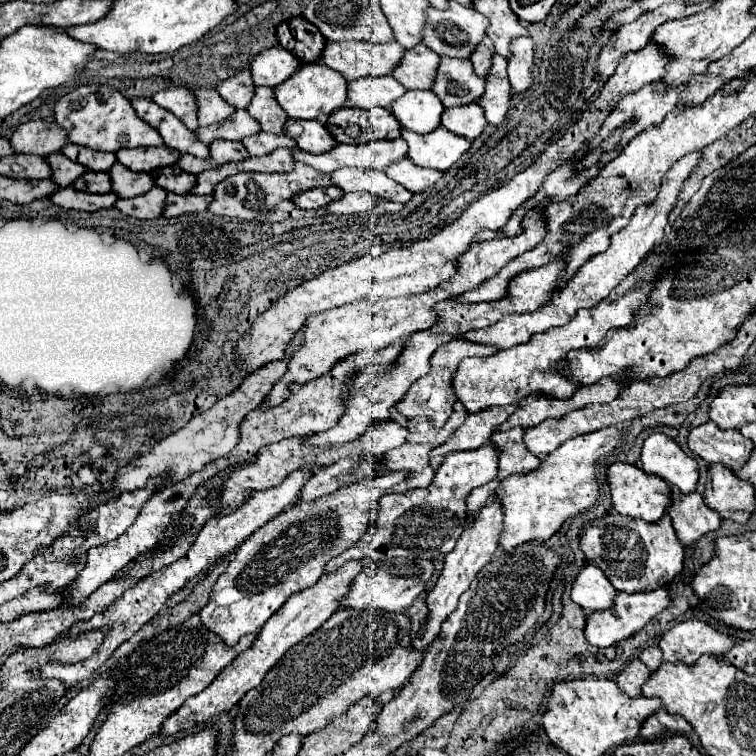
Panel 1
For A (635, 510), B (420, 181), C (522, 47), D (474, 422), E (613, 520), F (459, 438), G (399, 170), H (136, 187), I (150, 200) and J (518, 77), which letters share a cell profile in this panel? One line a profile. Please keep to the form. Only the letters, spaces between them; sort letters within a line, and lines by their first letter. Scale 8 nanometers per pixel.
A
B G
C J
D F
E
H
I

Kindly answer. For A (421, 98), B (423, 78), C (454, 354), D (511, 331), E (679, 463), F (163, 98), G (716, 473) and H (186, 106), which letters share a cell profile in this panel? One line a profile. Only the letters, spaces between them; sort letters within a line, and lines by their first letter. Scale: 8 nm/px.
A
B
C
D
E
F H
G

